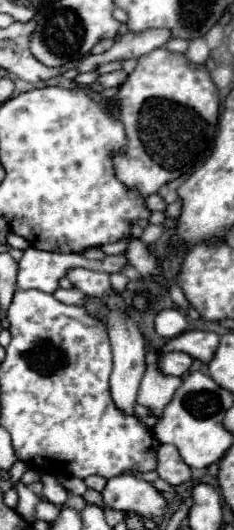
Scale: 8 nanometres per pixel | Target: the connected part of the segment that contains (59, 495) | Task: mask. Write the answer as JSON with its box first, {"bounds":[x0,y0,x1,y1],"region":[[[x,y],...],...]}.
{"bounds":[42,474,68,506],"region":[[[42,474],[42,480],[44,484],[44,498],[56,506],[62,506],[66,502],[66,496],[68,492],[58,484],[58,480],[52,476],[52,474]]]}

